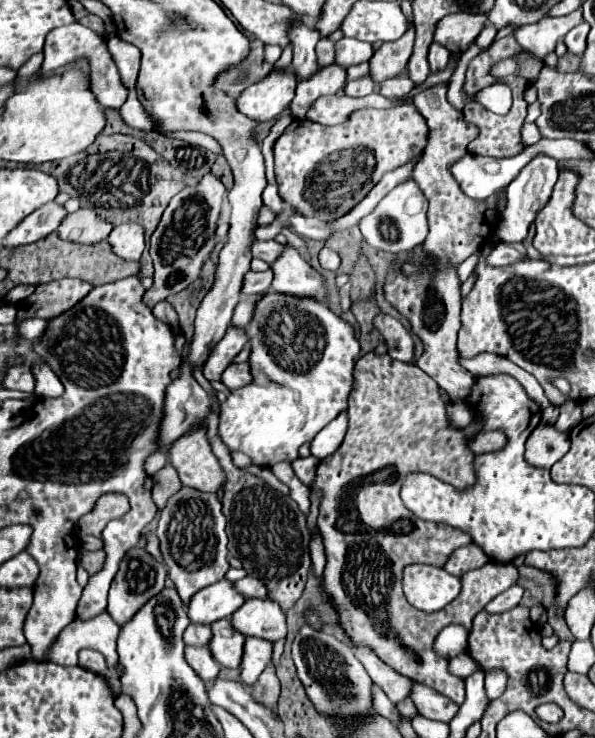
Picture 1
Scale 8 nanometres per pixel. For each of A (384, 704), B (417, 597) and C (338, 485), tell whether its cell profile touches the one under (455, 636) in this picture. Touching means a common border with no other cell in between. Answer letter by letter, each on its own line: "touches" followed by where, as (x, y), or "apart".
A: apart
B: apart
C: touches (438, 634)

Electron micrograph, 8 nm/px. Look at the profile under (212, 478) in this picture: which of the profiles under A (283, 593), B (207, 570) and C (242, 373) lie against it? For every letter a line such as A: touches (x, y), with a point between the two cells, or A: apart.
A: touches (214, 455)
B: touches (198, 490)
C: apart

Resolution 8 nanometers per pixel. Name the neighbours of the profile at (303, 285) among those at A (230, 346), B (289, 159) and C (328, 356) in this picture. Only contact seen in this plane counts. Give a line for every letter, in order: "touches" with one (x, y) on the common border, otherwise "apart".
A: apart
B: apart
C: touches (298, 297)

